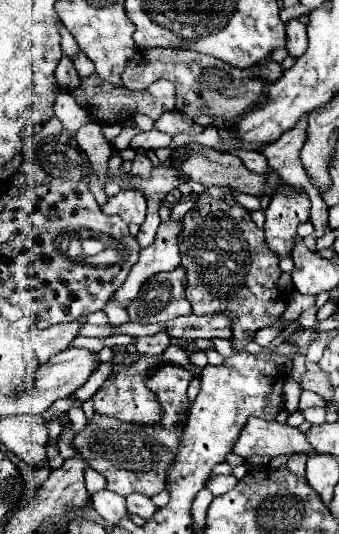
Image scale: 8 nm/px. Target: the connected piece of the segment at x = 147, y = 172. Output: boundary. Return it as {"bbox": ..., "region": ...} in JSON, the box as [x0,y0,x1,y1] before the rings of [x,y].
{"bbox":[131,154,153,180],"region":[[[137,154],[133,158],[133,170],[131,170],[133,176],[139,176],[141,180],[149,180],[151,178],[151,170],[153,170],[153,164],[145,154]]]}

